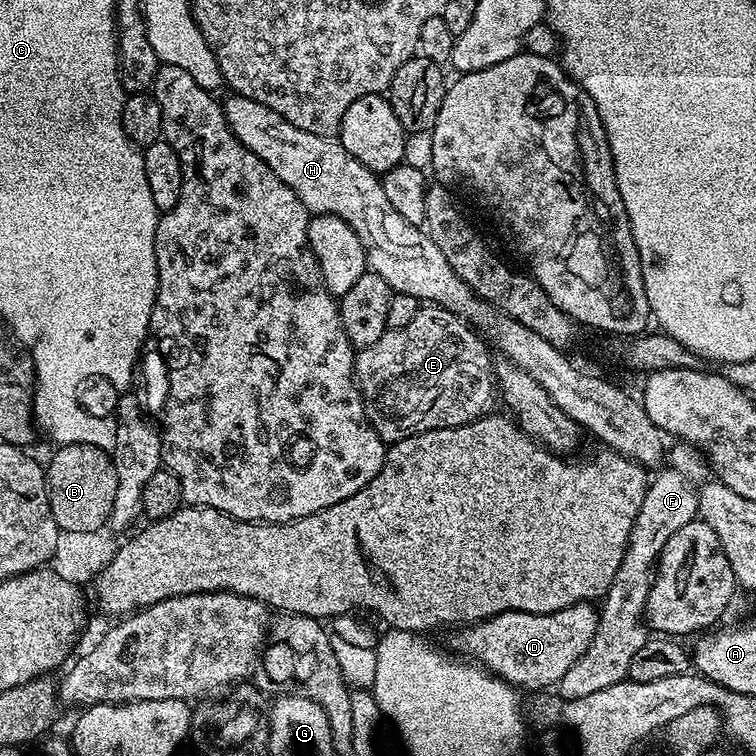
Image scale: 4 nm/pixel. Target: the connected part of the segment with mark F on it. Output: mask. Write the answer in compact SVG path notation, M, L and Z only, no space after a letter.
M678 442L674 446L669 449L666 465L655 473L649 483L646 498L631 527L622 565L614 574L610 590L602 598L594 638L590 646L586 646L586 654L582 654L582 658L578 658L578 662L574 662L574 666L562 674L558 692L565 700L587 698L589 694L598 694L598 690L606 690L606 686L614 686L628 679L634 653L650 639L650 629L644 619L655 564L670 536L699 515L697 498L702 478L702 454L691 444Z

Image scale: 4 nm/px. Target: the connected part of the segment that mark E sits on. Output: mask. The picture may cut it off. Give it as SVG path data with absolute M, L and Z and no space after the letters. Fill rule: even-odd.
M421 306L418 314L414 314L414 319L408 325L401 328L389 328L387 332L382 334L382 338L378 338L378 342L374 342L374 346L366 346L356 352L356 387L360 389L360 396L364 399L364 411L368 414L369 424L380 435L381 440L395 442L419 432L429 432L439 428L457 428L480 419L491 409L488 407L492 404L492 396L494 400L498 392L494 360L493 357L488 357L487 351L489 352L489 349L486 347L485 341L465 321L450 310L435 306Z

